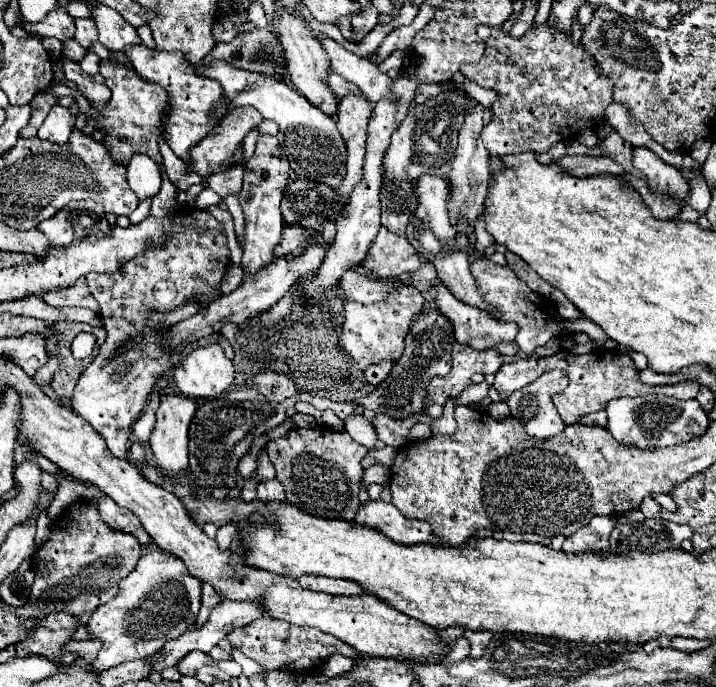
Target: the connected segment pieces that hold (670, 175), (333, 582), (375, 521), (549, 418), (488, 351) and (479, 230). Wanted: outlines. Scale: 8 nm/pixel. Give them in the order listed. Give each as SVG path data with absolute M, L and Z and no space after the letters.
M633 148L633 166L647 176L649 188L653 192L669 192L673 196L687 200L689 184L683 178L683 174L677 168L663 164L661 158L655 156L649 148Z
M301 576L299 584L313 592L325 592L333 596L353 596L353 594L363 592L363 588L357 582L337 580L337 578L327 578L327 576Z
M369 500L367 504L361 504L355 516L355 522L361 526L375 528L389 536L397 544L419 544L419 542L431 542L441 544L437 536L433 536L429 524L423 520L409 520L405 518L393 504L387 504L383 500Z
M553 370L553 372L541 374L535 382L523 386L521 390L517 390L517 392L513 392L513 394L509 396L507 404L509 404L509 408L511 408L511 416L517 418L517 420L521 420L521 424L525 426L525 432L527 432L529 436L533 436L533 438L545 440L545 438L551 438L551 436L561 434L561 432L565 430L565 424L563 424L557 408L553 406L553 400L551 400L551 398L553 398L557 392L563 392L565 388L567 388L567 376L565 376L565 372Z
M455 342L451 352L451 370L445 376L431 378L425 404L435 402L445 406L449 398L459 396L471 384L471 376L475 372L495 374L501 364L501 354L495 348L485 348L485 352L477 352L475 348L469 348L469 344Z
M481 214L481 216L479 216L479 220L477 220L475 236L477 236L475 250L481 254L481 258L487 258L487 256L485 256L485 250L487 250L489 246L493 246L493 244L495 244L495 240L493 240L493 238L487 234L487 230L485 230L485 216L483 216L483 214Z

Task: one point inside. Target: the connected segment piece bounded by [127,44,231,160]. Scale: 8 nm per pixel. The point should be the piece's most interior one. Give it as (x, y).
(197, 104)

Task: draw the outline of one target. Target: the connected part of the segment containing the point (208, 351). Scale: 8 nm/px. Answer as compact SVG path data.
M207 342L181 358L173 370L173 380L185 396L213 398L233 386L235 368L217 342Z

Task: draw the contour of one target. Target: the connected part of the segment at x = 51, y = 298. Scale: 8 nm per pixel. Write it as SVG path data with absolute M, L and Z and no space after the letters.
M85 278L77 280L77 284L73 284L73 288L61 288L61 292L45 294L43 300L47 304L51 304L51 306L85 306L85 308L89 308L93 312L99 310L99 304L91 296Z

